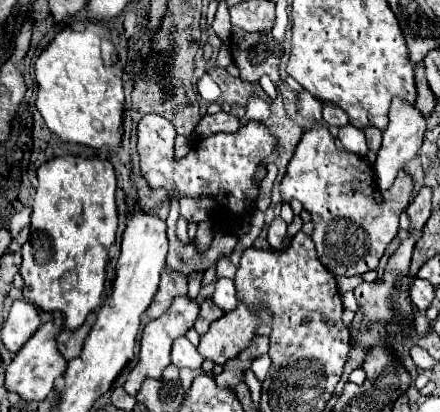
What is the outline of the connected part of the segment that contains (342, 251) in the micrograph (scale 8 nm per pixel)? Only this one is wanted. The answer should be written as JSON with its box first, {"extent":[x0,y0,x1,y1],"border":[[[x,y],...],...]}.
{"extent":[281,125,413,277],"border":[[[313,125],[303,133],[295,155],[287,165],[287,173],[281,181],[283,201],[299,199],[311,213],[315,223],[311,237],[317,247],[317,255],[337,277],[363,275],[377,269],[385,247],[399,231],[399,215],[411,201],[413,183],[405,171],[401,171],[393,187],[385,191],[383,205],[373,201],[373,185],[373,169],[359,155],[337,149],[325,125]]]}

